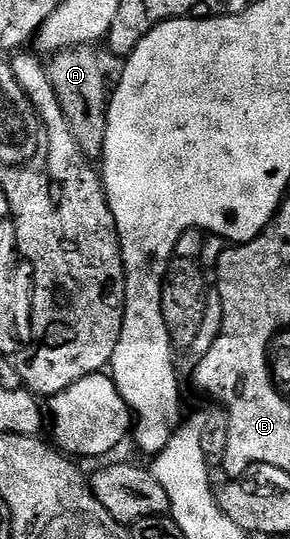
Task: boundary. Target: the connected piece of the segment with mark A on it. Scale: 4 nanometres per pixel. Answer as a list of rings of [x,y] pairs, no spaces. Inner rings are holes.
[[[77,45],[71,49],[62,49],[53,54],[46,65],[46,73],[52,83],[52,91],[56,91],[56,99],[60,103],[60,111],[64,111],[64,119],[68,123],[68,131],[72,131],[72,139],[80,147],[83,155],[91,159],[101,158],[104,151],[104,139],[108,131],[108,85],[106,89],[106,73],[102,70],[102,61],[98,58],[97,48],[88,45]]]

